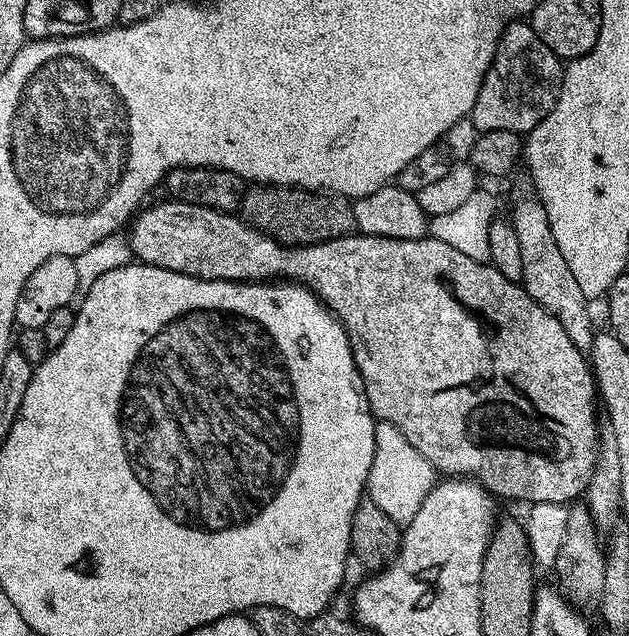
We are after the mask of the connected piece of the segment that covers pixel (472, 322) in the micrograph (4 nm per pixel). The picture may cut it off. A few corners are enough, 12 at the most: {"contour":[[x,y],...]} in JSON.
{"contour":[[176,200],[138,263],[303,284],[377,422],[445,476],[572,503],[588,357],[431,236],[288,247]]}

